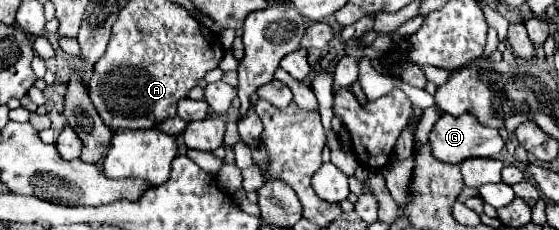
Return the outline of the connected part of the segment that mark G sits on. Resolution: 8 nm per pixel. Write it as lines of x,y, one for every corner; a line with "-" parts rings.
442,115
436,125
430,131
430,139
428,139
432,157
436,157
442,163
452,163
452,165
460,165
462,161
470,159
470,157
486,157
492,159
494,155
498,155
504,149
504,141
500,137
500,133
496,129
484,127
478,123
478,119
474,115
460,115
460,117
452,117
452,115

